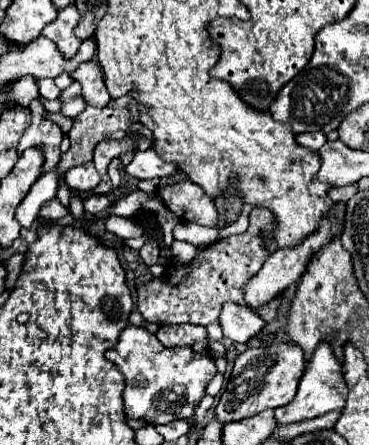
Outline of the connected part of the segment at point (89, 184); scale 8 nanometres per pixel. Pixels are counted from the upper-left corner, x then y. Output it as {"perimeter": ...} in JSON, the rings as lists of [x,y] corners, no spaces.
{"perimeter":[[[85,163],[85,165],[77,165],[73,169],[67,171],[67,185],[73,189],[73,191],[91,191],[97,187],[99,183],[99,173],[95,171],[95,165],[93,163]]]}

